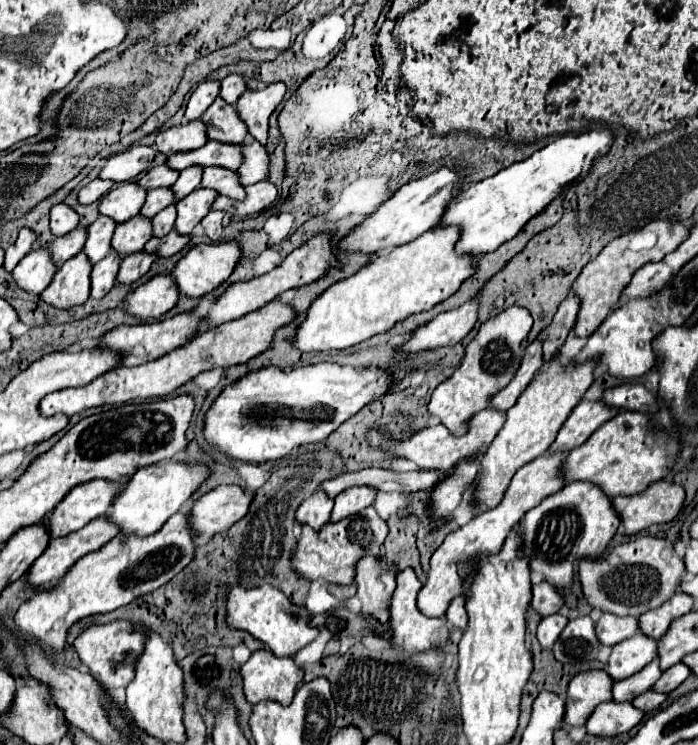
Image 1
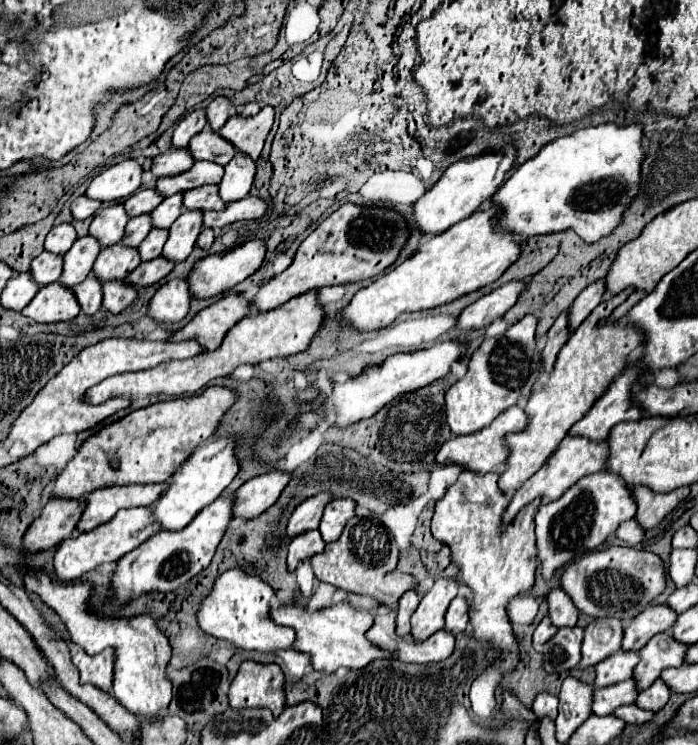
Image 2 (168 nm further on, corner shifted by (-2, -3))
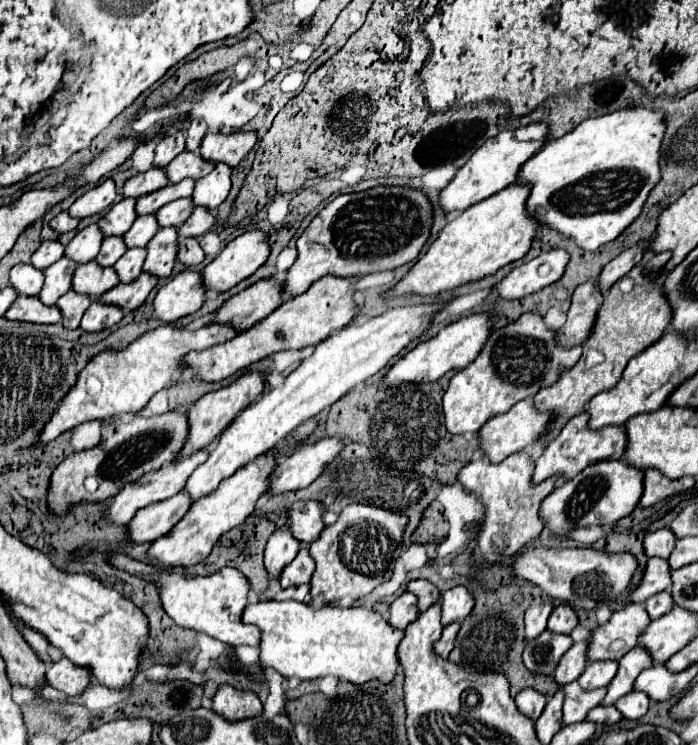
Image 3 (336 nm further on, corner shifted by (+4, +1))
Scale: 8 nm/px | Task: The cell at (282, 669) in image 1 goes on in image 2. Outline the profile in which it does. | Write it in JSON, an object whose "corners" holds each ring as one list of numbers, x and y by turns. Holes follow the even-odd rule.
{"corners":[[244,661,230,685,228,699,232,709,268,707,278,717,286,707,282,669,276,663]]}

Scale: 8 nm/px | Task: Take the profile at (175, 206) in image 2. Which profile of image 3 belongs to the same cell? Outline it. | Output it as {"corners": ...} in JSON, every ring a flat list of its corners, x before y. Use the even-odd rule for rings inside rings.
{"corners":[[144,215,144,217,138,217,134,221,130,231,124,233,122,239,126,241,128,249,132,249,132,247,146,247,156,231,158,231,156,215]]}

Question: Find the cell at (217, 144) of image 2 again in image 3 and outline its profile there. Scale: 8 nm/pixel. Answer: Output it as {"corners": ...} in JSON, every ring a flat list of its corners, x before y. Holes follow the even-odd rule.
{"corners":[[182,151,182,153,166,167,166,177,168,177,170,183,180,183,180,181,186,179,186,177,190,177,190,179,206,177,212,169,214,169,214,165,208,163,208,161,204,161,200,155]]}

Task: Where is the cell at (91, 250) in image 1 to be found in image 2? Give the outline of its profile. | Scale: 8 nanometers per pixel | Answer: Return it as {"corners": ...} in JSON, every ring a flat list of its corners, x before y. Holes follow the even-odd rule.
{"corners":[[92,235,78,237,72,245,72,249,64,257,64,273,60,281,68,287,78,285,88,277,92,271,92,265,100,253,100,243]]}

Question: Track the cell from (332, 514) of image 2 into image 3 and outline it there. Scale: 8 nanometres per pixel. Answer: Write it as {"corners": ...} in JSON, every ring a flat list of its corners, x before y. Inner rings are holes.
{"corners":[[296,501,290,509,286,509,286,527,290,527,290,533,294,533,294,539,312,543,324,529,322,513,324,507,318,501]]}

